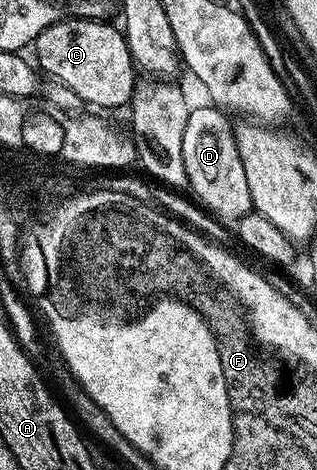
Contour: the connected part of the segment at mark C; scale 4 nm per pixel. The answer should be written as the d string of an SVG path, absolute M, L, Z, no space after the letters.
M64 17L35 38L34 51L38 70L77 93L84 104L123 108L130 104L137 82L137 68L131 59L127 39L111 21Z

